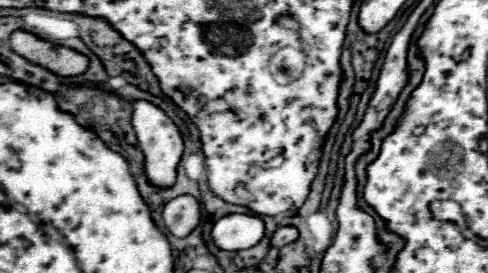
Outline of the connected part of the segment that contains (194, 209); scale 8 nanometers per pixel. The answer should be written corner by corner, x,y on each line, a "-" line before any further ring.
179,196
165,204
163,222
167,231
184,238
199,224
199,202
193,196

